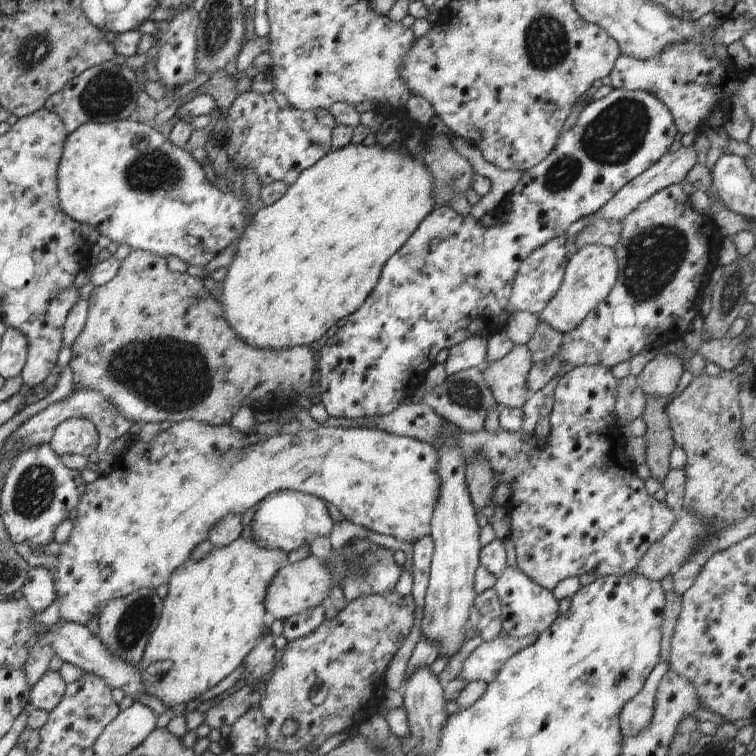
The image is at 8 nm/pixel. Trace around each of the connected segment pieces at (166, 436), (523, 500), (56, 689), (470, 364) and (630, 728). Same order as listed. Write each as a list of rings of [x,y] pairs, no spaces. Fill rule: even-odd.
[[[186,420],[178,423],[166,425],[162,432],[154,436],[149,442],[144,442],[140,438],[134,438],[118,456],[114,458],[111,469],[112,472],[102,474],[100,477],[86,485],[86,490],[80,496],[80,502],[76,506],[78,516],[74,520],[74,525],[68,540],[60,544],[60,551],[54,555],[57,557],[58,564],[55,568],[47,568],[50,572],[57,596],[59,618],[70,623],[86,626],[92,620],[97,619],[108,606],[108,602],[124,598],[136,590],[142,588],[156,590],[161,584],[168,584],[172,572],[176,568],[183,566],[184,562],[191,559],[194,548],[201,542],[208,540],[210,528],[222,520],[228,514],[243,515],[255,504],[259,504],[268,494],[278,492],[278,490],[299,491],[303,494],[313,495],[321,500],[332,503],[342,513],[343,519],[352,522],[360,527],[366,528],[371,532],[383,534],[384,536],[394,536],[396,540],[414,543],[418,538],[431,535],[432,512],[436,506],[436,496],[439,494],[440,478],[438,478],[438,456],[430,444],[409,438],[406,436],[395,436],[382,430],[373,430],[365,427],[358,428],[314,428],[314,430],[303,430],[297,434],[279,434],[272,438],[264,439],[259,442],[248,444],[246,435],[235,430],[231,425],[206,425],[196,420]]]
[[[580,366],[570,370],[570,372],[561,376],[558,379],[558,385],[554,390],[554,404],[552,412],[549,416],[550,424],[550,436],[546,442],[531,446],[530,444],[522,444],[520,452],[512,450],[512,434],[506,430],[500,429],[496,434],[488,434],[486,430],[480,430],[476,434],[466,434],[458,429],[458,436],[460,436],[460,450],[464,454],[464,462],[468,465],[468,462],[474,460],[476,450],[482,452],[482,456],[486,460],[490,460],[492,464],[492,470],[494,473],[502,473],[502,481],[508,482],[510,488],[512,488],[512,497],[508,502],[508,517],[512,521],[512,527],[509,538],[514,544],[516,550],[516,564],[518,568],[526,574],[529,578],[532,578],[538,586],[546,588],[546,590],[554,591],[554,588],[558,586],[559,582],[566,580],[566,578],[572,578],[573,576],[582,576],[582,574],[597,574],[598,577],[602,576],[621,576],[626,574],[633,574],[640,562],[640,558],[648,552],[648,548],[659,542],[660,538],[664,537],[664,534],[668,534],[668,530],[674,526],[674,522],[677,520],[678,513],[672,508],[668,508],[665,503],[658,502],[654,496],[649,496],[644,488],[645,482],[637,476],[636,466],[632,464],[626,457],[623,450],[624,442],[626,438],[623,435],[622,427],[615,417],[615,403],[616,394],[619,386],[619,381],[616,380],[613,375],[614,371],[606,369],[606,366]]]
[[[47,671],[32,687],[29,704],[33,709],[50,713],[60,704],[64,692],[65,683],[60,674]]]
[[[470,336],[464,342],[450,349],[450,355],[443,366],[448,376],[458,372],[481,366],[486,360],[488,338]]]
[[[660,662],[656,664],[654,670],[644,688],[630,700],[626,702],[626,706],[620,712],[620,732],[623,738],[630,738],[642,734],[642,730],[646,730],[652,722],[654,710],[656,710],[656,694],[658,694],[658,686],[660,680],[668,674],[669,664]]]

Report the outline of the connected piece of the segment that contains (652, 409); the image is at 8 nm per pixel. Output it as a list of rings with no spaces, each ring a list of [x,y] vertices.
[[[673,395],[660,398],[646,396],[646,408],[641,417],[647,427],[646,464],[652,473],[651,478],[658,480],[660,484],[666,480],[671,470],[670,455],[675,447],[667,416],[667,407],[672,400]]]

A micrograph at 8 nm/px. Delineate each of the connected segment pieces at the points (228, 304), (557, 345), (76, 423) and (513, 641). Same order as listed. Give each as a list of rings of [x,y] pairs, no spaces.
[[[348,144],[340,150],[331,150],[314,166],[304,170],[296,182],[289,186],[288,192],[277,202],[263,205],[258,212],[249,220],[244,232],[239,237],[238,249],[232,264],[228,266],[226,278],[223,281],[222,296],[219,302],[224,312],[224,320],[228,326],[244,344],[258,348],[258,350],[288,350],[294,347],[310,345],[320,340],[332,326],[339,320],[346,320],[365,304],[366,298],[374,290],[374,286],[380,279],[384,264],[391,258],[406,242],[408,238],[420,226],[420,222],[435,210],[434,192],[432,192],[432,174],[428,174],[426,166],[419,161],[417,156],[411,154],[400,154],[396,150],[379,148],[374,146],[363,146]]]
[[[539,320],[536,332],[532,334],[530,342],[525,346],[531,353],[533,364],[546,362],[559,354],[562,345],[563,334],[553,330],[546,322]]]
[[[70,418],[62,422],[54,430],[49,444],[58,457],[64,454],[89,457],[101,447],[94,424],[84,418]]]
[[[502,634],[495,640],[483,642],[464,661],[458,678],[462,678],[467,683],[481,681],[488,685],[508,658],[536,643],[538,638],[538,634],[530,634],[526,637],[510,637]]]

